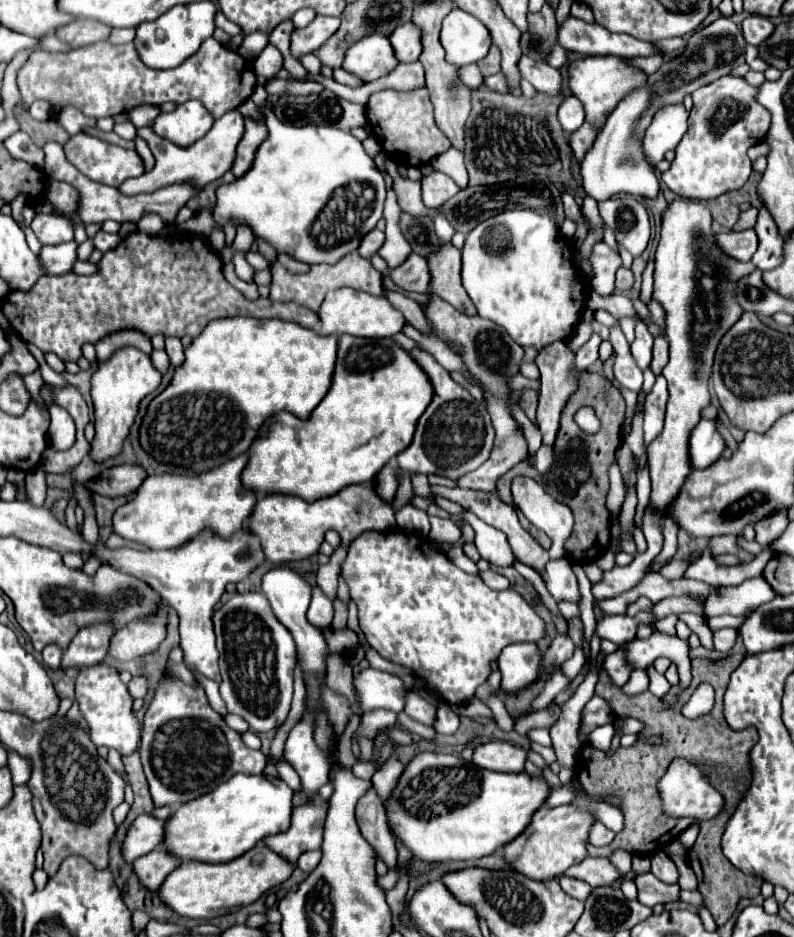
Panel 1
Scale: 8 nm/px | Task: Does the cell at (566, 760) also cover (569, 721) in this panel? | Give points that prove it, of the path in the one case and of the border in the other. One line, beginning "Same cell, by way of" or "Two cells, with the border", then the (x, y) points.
Same cell, by way of (567, 741)

